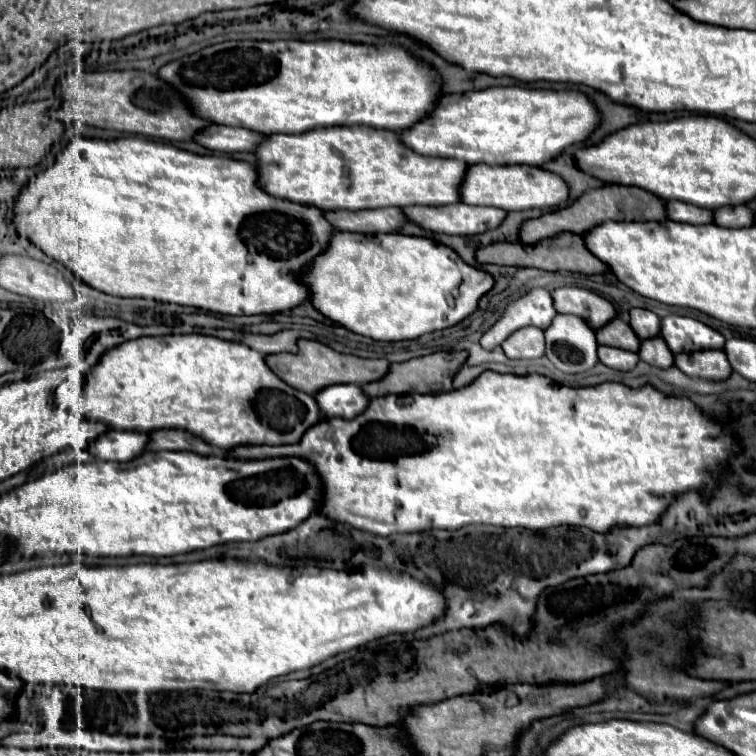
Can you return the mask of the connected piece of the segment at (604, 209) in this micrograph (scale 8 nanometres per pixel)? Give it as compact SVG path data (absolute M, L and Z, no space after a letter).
M609 184L599 190L589 190L585 192L575 204L547 212L539 218L527 220L521 228L521 242L523 244L537 244L537 240L553 238L559 232L575 232L575 234L585 234L591 228L607 222L607 220L623 220L623 222L661 222L667 220L667 210L665 210L665 200L659 196L637 188L637 186L621 186L621 184Z

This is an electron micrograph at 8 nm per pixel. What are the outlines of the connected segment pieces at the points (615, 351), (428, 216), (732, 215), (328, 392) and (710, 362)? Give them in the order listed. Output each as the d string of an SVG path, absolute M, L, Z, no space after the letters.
M599 346L599 360L613 368L613 370L621 370L621 372L629 372L635 368L635 364L639 362L639 356L621 348L611 348L611 346Z
M445 204L445 206L409 206L403 208L407 218L431 232L473 236L497 228L507 212L493 206L471 206L471 204Z
M745 204L719 208L719 210L715 210L715 224L725 226L725 228L755 226L755 212Z
M335 384L315 394L323 418L353 418L367 408L367 396L363 396L357 384Z
M699 350L675 354L675 366L691 378L703 378L713 382L727 380L733 372L733 368L729 368L729 360L723 350L707 350L707 352Z

